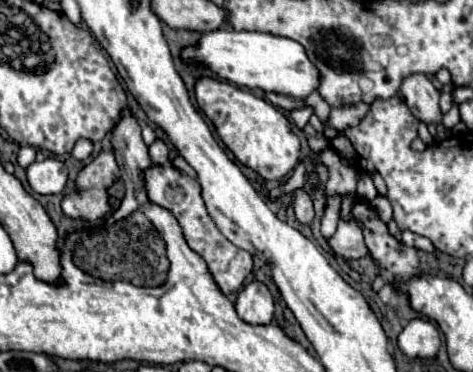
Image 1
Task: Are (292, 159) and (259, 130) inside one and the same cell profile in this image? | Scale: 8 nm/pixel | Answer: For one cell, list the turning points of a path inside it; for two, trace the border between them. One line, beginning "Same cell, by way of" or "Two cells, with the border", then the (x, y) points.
Same cell, by way of (271, 160)

